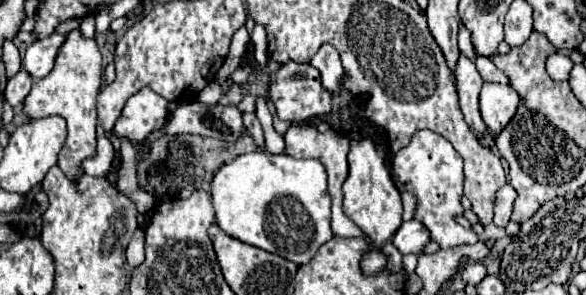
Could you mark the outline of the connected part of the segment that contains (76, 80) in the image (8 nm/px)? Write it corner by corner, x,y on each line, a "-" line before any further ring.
71,31
63,47
59,49
53,71
47,77
35,79
31,93
23,101
23,113
29,119
43,119
51,115
59,115
67,121
67,141
59,153
57,165
71,179
77,181
83,171
81,163
95,155
97,151
97,95
101,87
101,53
97,49
95,39
83,39
79,31

